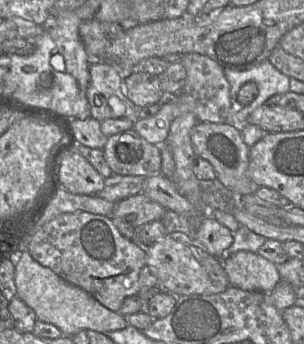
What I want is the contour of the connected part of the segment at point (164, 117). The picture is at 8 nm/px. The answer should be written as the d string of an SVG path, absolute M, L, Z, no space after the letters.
M198 53L180 55L180 62L186 70L186 80L182 90L175 96L166 97L161 102L160 109L156 115L145 119L139 118L133 124L133 130L156 146L165 144L170 124L176 117L191 112L195 115L198 122L224 123L232 106L230 85L224 76L224 68L205 55Z

